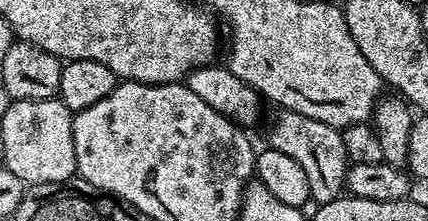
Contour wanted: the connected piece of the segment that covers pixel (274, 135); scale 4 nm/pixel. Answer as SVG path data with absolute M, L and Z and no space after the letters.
M284 109L276 113L277 120L269 127L268 146L287 153L292 160L300 164L310 186L309 198L314 204L320 205L342 198L345 191L345 174L351 166L348 154L344 151L342 132L331 125L323 125L323 121L303 117L303 113Z

